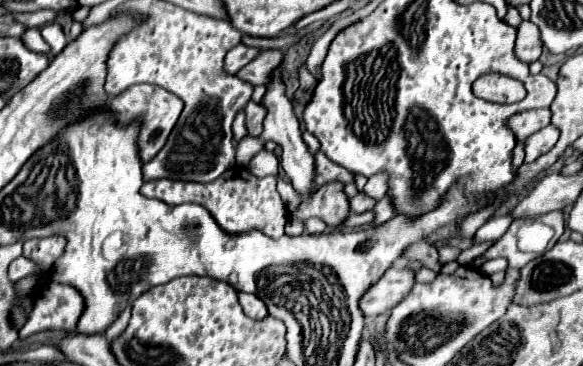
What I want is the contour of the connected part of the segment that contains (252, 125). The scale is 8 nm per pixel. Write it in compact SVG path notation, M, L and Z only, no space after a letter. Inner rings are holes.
M249 101L249 105L245 107L245 115L247 115L249 135L259 137L261 135L261 125L263 125L263 119L265 119L265 107Z

